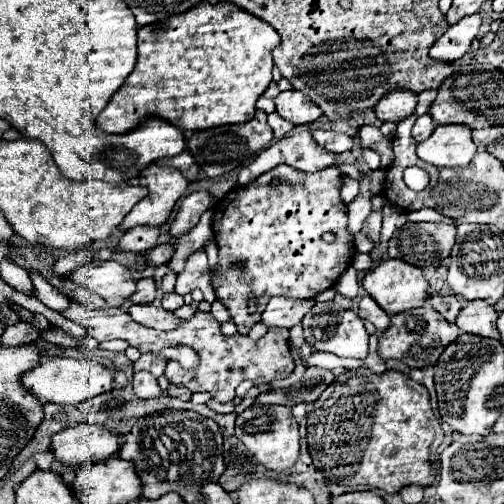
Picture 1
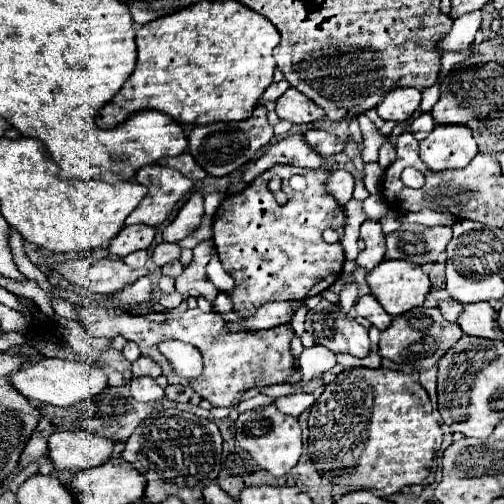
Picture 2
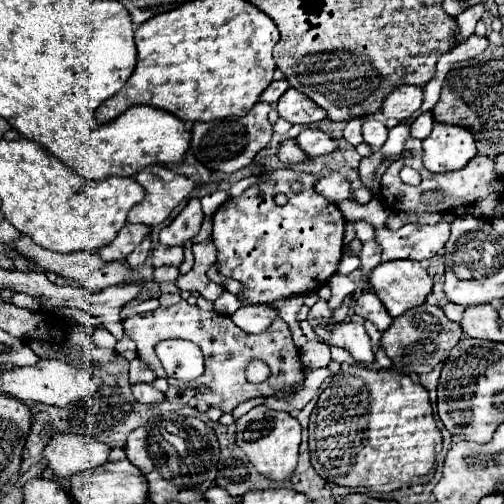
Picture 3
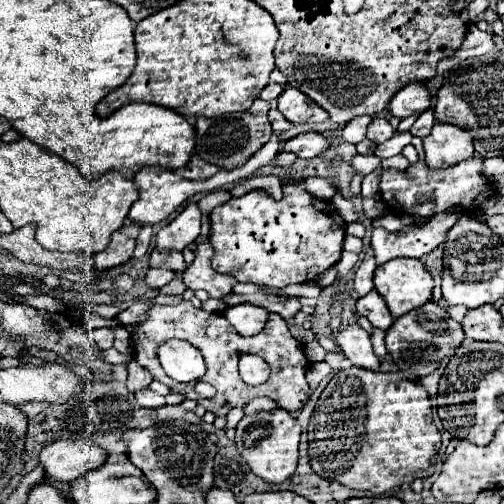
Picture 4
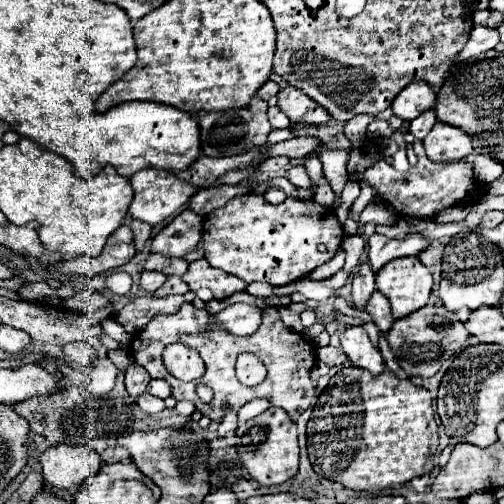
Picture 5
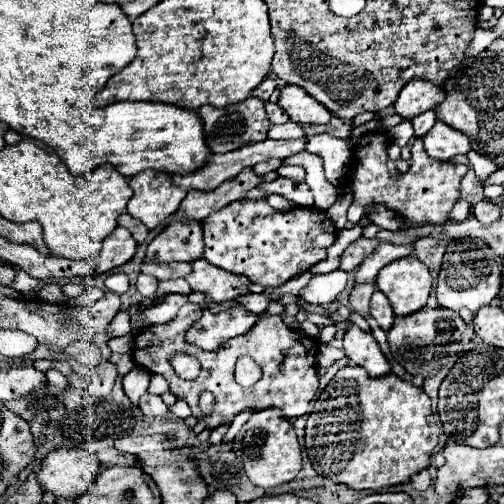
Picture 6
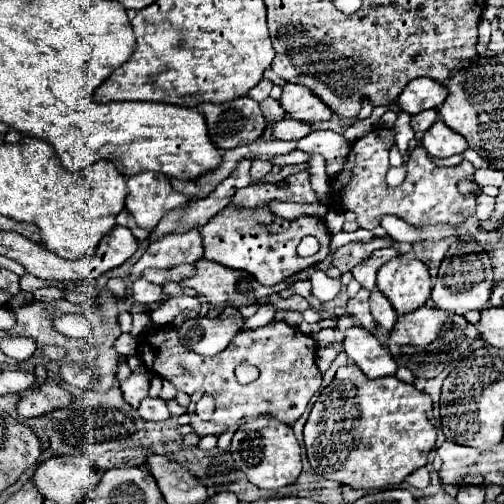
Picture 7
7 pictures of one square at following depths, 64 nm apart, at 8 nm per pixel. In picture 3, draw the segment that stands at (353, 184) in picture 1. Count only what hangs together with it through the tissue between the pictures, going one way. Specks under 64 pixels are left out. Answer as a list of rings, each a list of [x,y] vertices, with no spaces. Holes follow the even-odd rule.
[[[330,174],[326,178],[320,178],[316,184],[314,184],[316,192],[322,194],[324,198],[328,198],[330,202],[340,202],[340,200],[346,200],[350,198],[350,184],[346,180],[346,176],[342,174]]]

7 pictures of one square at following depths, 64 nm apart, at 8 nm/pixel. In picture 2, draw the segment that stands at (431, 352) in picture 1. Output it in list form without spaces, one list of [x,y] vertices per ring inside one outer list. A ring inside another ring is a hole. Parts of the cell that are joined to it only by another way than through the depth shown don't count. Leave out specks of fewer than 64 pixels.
[[[418,306],[402,316],[392,318],[392,324],[382,332],[380,336],[380,354],[384,358],[390,358],[400,366],[400,370],[414,370],[414,372],[426,372],[432,366],[440,362],[440,358],[448,352],[450,346],[454,346],[462,338],[462,330],[458,324],[448,322],[440,308],[426,308]]]

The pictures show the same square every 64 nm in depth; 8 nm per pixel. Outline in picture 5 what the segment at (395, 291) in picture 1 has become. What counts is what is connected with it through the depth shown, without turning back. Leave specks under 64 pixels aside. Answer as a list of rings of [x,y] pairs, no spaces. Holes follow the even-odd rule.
[[[416,256],[392,260],[376,274],[376,288],[390,300],[392,316],[404,318],[428,304],[432,274]]]

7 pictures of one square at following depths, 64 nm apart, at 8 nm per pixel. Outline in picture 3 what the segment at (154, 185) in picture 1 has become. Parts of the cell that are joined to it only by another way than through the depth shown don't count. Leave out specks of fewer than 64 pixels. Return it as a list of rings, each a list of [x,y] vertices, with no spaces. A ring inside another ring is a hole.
[[[160,164],[140,170],[134,180],[146,190],[146,194],[142,202],[138,202],[128,212],[128,222],[146,226],[162,224],[172,214],[172,210],[196,188],[192,180],[178,176]]]

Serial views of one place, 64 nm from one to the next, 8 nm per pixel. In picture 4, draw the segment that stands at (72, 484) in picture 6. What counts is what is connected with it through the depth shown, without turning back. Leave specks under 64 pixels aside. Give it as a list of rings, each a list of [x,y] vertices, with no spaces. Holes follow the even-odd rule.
[[[58,440],[42,448],[40,464],[48,478],[70,482],[106,462],[106,452],[90,440]]]

